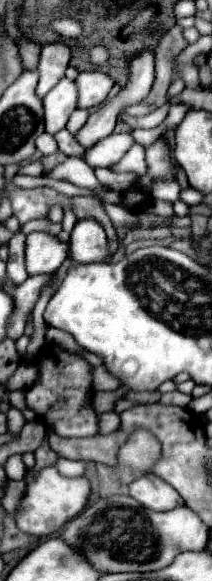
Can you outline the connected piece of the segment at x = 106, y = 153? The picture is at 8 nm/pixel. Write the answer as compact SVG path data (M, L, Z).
M112 133L108 138L100 140L96 146L92 146L90 150L86 150L82 154L82 158L98 168L98 166L104 166L104 168L112 168L118 164L118 160L122 160L122 156L128 152L128 150L135 144L135 141L130 133Z

